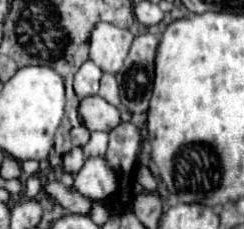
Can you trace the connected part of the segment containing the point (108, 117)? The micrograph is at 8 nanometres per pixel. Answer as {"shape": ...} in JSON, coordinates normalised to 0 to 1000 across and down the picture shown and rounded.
{"shape":[[[414,419],[340,428],[332,454],[324,454],[324,507],[332,507],[340,541],[373,576],[381,568],[447,576],[447,568],[463,568],[496,533],[488,480],[471,463],[455,463],[439,437],[422,437]]]}

